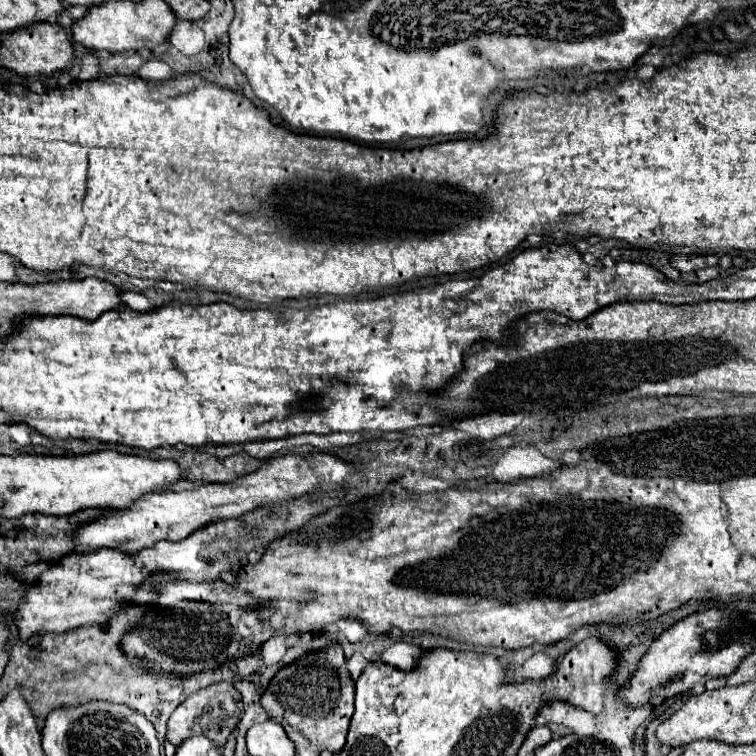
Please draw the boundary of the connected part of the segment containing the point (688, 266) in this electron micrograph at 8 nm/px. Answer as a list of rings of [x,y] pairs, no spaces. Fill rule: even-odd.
[[[674,255],[670,259],[670,263],[678,269],[678,271],[698,271],[710,265],[710,257],[708,255]]]

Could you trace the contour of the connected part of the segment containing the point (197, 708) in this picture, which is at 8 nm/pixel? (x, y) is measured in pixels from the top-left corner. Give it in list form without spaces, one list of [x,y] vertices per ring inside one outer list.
[[[220,681],[210,687],[194,691],[184,703],[180,703],[174,709],[174,713],[168,719],[166,739],[178,747],[190,735],[206,735],[220,747],[226,743],[228,735],[236,729],[240,715],[242,715],[242,699],[240,699],[238,689],[228,681]]]

